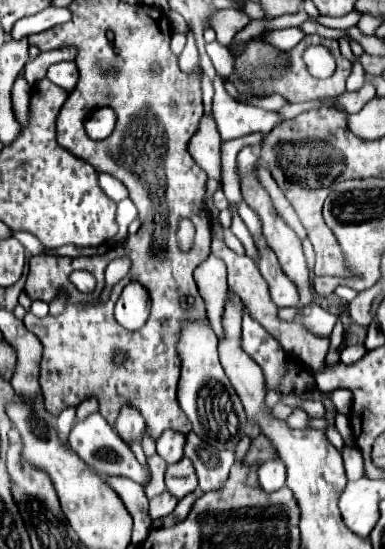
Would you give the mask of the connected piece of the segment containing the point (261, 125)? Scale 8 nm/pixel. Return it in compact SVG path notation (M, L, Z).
M221 76L215 78L213 86L215 86L213 118L217 122L221 140L233 140L233 138L253 134L253 132L267 134L273 126L277 126L281 122L281 118L275 112L267 112L263 108L245 106L241 102L235 102L225 92Z

